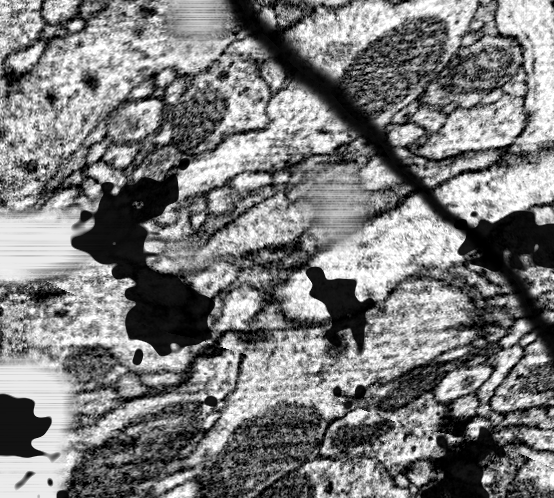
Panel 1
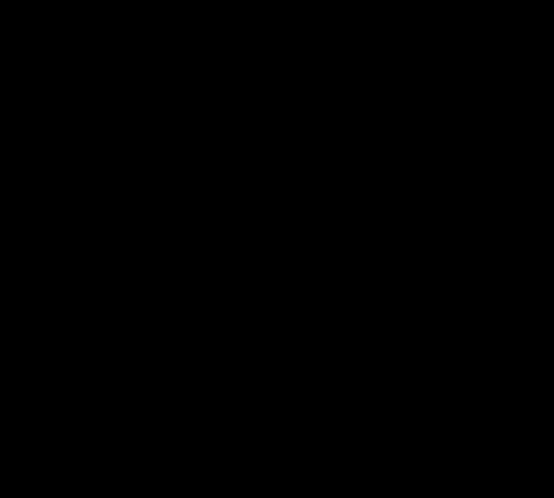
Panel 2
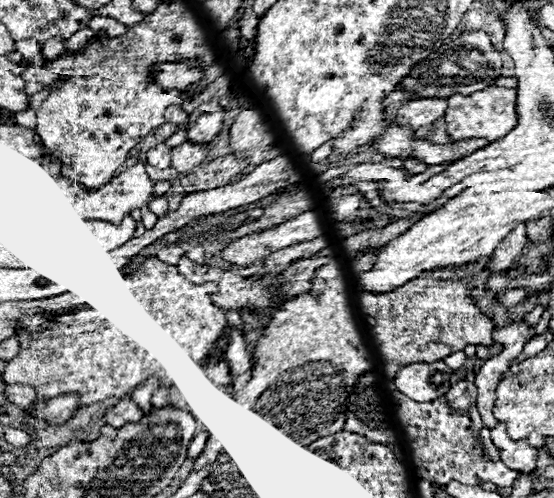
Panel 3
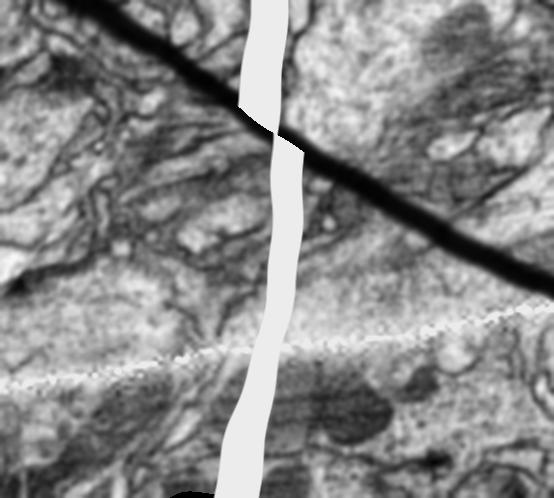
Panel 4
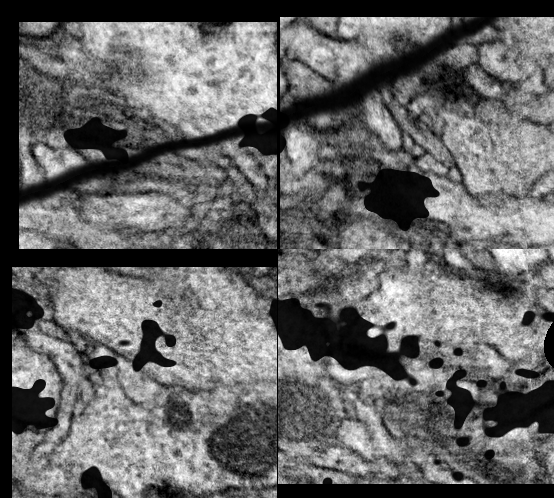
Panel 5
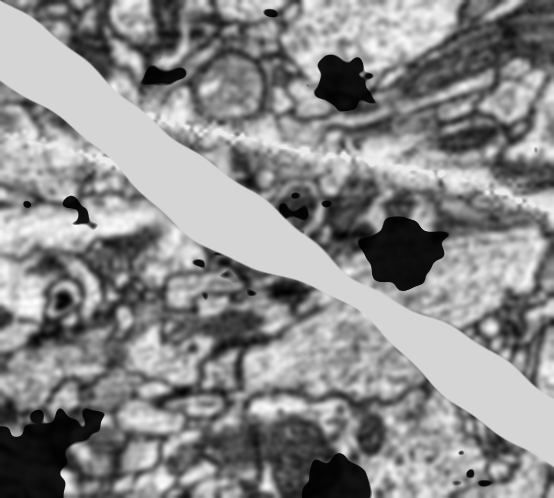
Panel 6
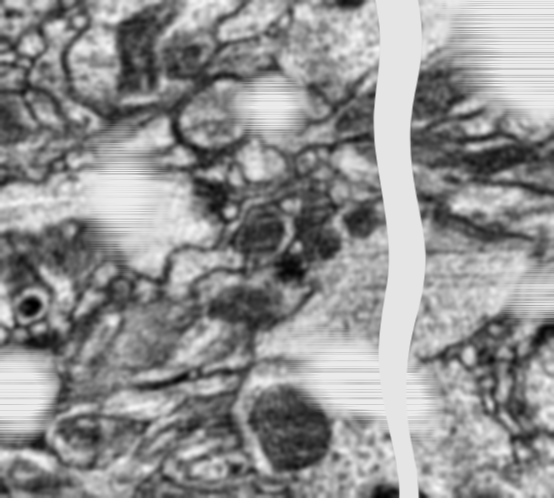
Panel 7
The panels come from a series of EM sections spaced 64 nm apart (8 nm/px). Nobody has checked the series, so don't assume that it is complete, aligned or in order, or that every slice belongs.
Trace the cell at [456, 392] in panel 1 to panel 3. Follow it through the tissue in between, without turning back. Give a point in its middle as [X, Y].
[459, 400]

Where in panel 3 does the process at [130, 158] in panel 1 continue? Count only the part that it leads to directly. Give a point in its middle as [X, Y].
[185, 158]

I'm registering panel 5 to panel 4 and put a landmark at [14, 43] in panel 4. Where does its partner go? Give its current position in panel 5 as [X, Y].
[504, 59]

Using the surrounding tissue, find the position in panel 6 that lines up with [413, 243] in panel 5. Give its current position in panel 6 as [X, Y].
[129, 263]

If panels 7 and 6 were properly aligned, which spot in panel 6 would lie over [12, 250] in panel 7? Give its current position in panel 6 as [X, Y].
[42, 255]

